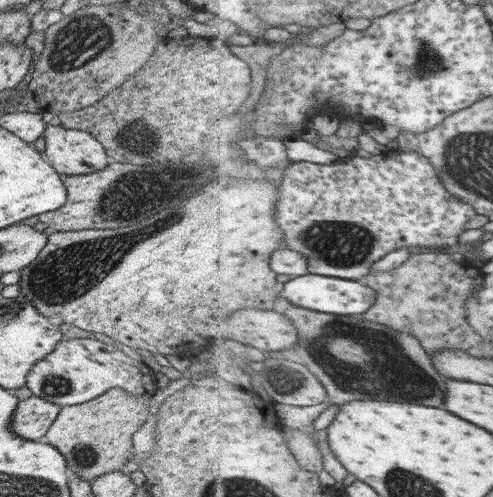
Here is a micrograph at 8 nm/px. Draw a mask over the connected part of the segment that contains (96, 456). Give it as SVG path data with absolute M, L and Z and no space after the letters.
M113 387L87 402L62 406L46 433L42 436L41 441L59 451L59 454L65 459L67 473L74 474L83 480L92 481L97 475L119 471L127 460L133 456L131 453L132 434L148 417L148 396L132 396L132 394L127 394L122 388Z

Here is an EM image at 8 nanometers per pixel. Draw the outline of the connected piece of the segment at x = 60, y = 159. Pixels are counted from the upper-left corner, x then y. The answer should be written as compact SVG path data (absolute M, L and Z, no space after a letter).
M47 124L42 132L44 152L53 170L62 175L86 175L109 163L102 143L88 132Z

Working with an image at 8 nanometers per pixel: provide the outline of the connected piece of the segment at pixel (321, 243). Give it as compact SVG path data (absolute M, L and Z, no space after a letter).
M392 151L368 158L351 156L331 164L292 162L280 185L279 224L287 232L285 246L307 256L309 272L315 275L364 281L375 263L387 254L407 247L443 250L455 247L467 222L477 216L471 203L454 195L438 175L435 165L423 153Z

